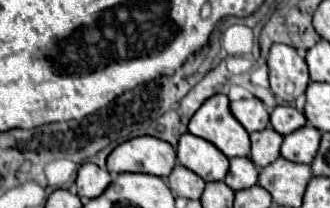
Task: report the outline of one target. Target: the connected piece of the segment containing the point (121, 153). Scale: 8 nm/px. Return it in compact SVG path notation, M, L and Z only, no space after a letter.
M137 136L127 140L119 144L107 158L107 170L111 174L145 172L167 178L175 164L175 148L155 136Z

